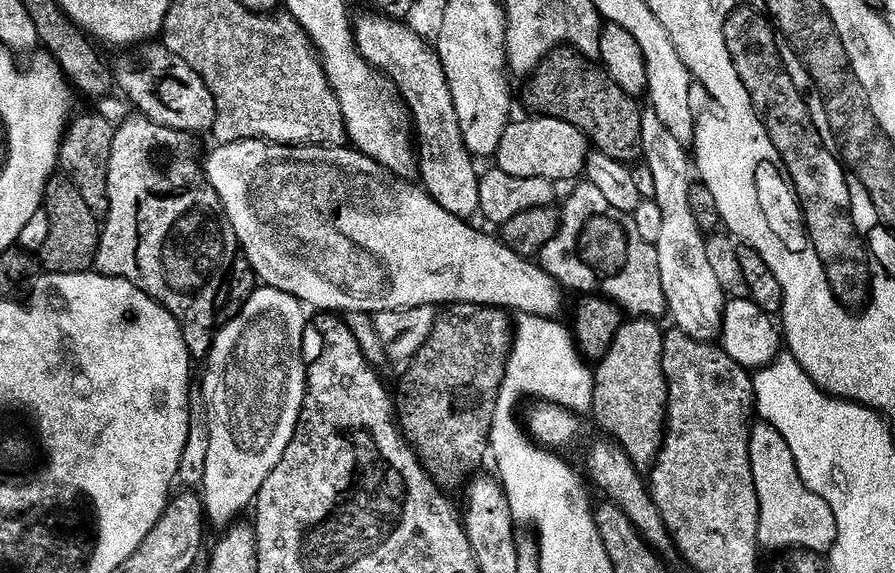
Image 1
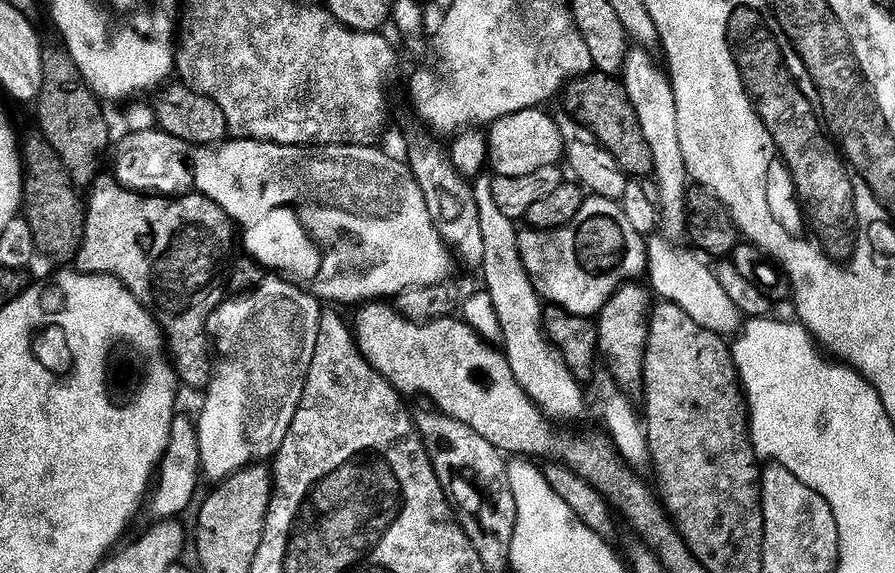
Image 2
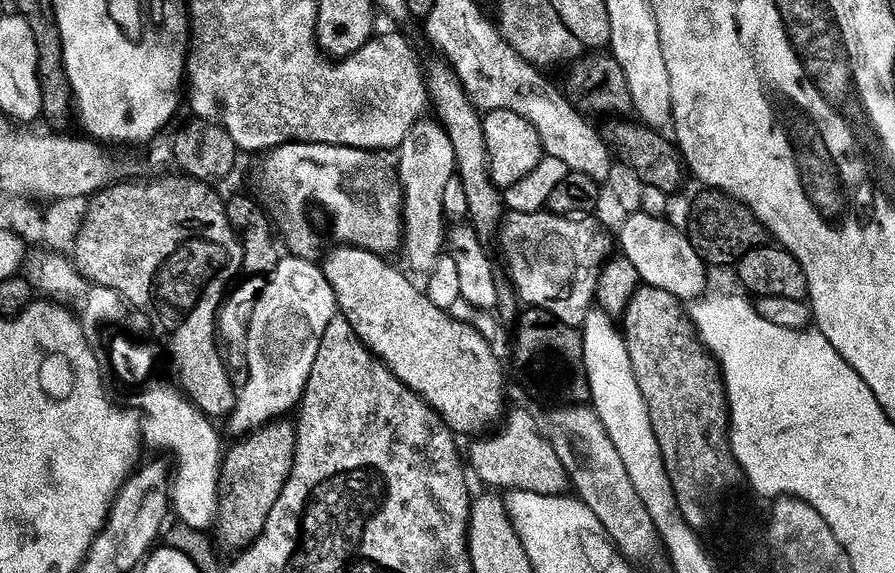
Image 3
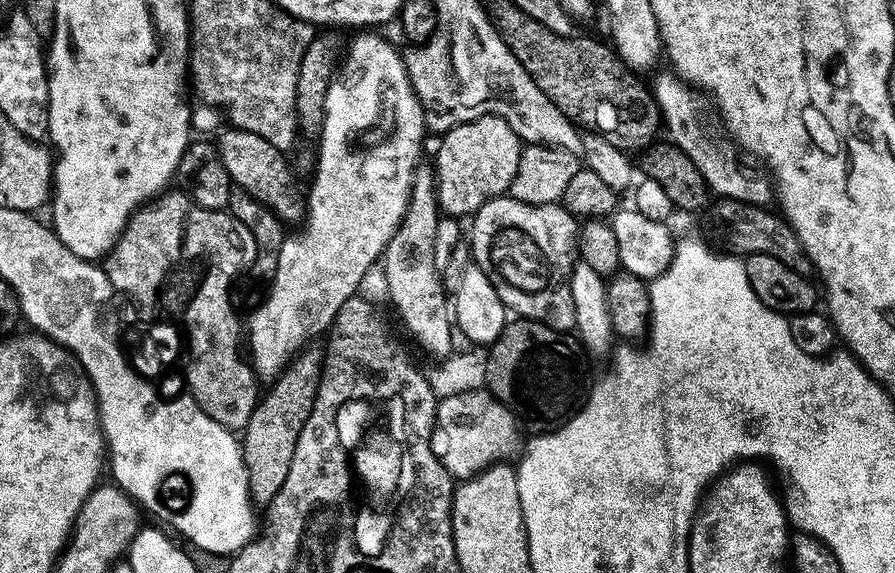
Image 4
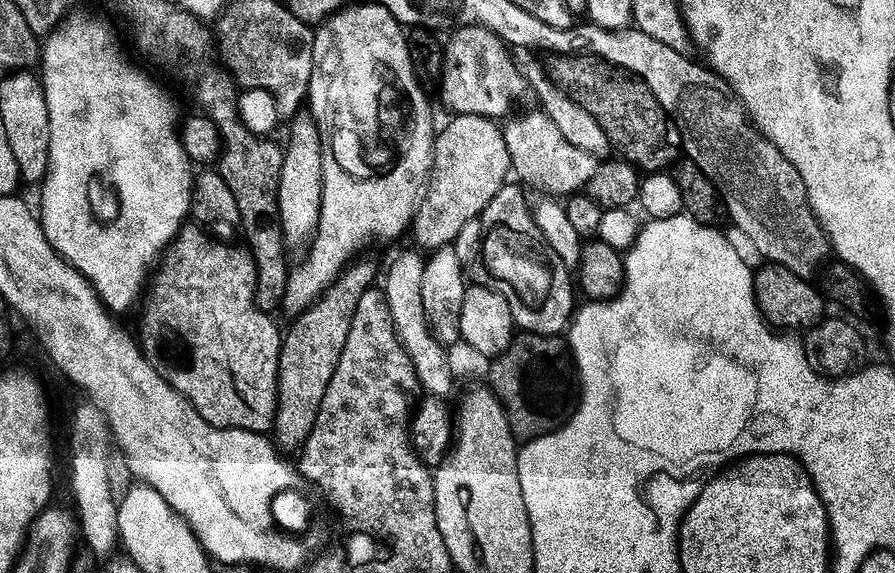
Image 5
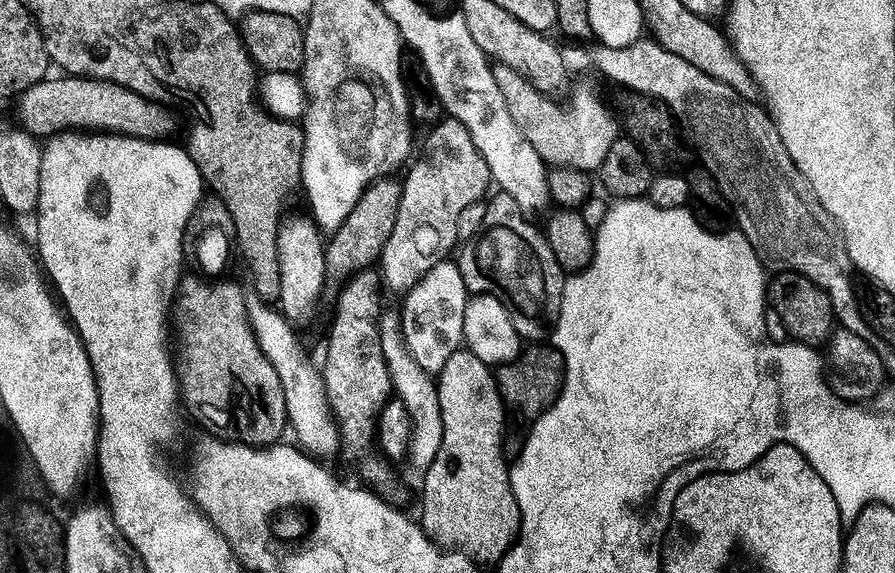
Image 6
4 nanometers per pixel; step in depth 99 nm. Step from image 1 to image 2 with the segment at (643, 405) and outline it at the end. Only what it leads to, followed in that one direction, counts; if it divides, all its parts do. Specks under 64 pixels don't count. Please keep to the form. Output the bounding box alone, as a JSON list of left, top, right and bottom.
[595,282,650,393]

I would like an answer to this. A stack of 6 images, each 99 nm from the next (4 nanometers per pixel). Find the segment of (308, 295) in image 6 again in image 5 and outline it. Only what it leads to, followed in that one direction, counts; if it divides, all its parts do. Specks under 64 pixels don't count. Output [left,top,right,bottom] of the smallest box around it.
[278,111,322,249]

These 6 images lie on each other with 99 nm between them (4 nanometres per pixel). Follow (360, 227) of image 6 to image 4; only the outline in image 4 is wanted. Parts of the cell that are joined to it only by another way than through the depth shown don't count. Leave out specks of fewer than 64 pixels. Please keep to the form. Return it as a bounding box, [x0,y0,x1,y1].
[242,346,324,506]

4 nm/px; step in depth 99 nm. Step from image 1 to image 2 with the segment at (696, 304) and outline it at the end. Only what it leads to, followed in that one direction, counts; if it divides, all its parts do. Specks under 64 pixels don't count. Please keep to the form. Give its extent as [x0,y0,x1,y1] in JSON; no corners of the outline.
[622,46,688,236]

